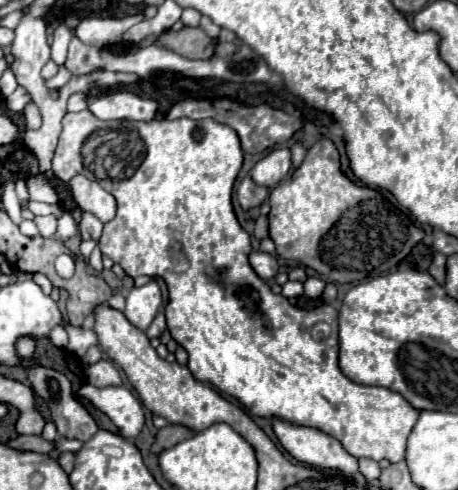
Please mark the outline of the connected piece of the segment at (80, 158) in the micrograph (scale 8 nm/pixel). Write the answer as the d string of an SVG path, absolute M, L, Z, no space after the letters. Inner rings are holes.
M89 110L77 112L77 114L67 114L63 118L63 132L59 136L59 144L55 148L55 156L51 162L51 170L63 180L69 182L69 178L77 174L85 174L91 178L97 176L97 182L115 196L117 200L117 216L105 224L103 234L99 238L99 246L101 252L105 256L109 256L113 262L117 262L129 276L151 276L151 278L163 278L169 290L169 302L165 304L165 314L167 314L167 328L171 332L171 336L187 350L189 354L189 362L187 368L191 370L191 374L201 380L201 382L209 382L215 388L219 388L221 392L237 398L245 408L255 406L255 410L249 410L255 416L279 416L287 422L293 424L301 424L301 426L313 426L323 430L329 436L335 436L343 448L355 456L355 458L371 458L371 460L383 460L387 458L389 462L403 462L405 460L405 450L407 450L407 438L419 418L419 410L413 408L399 392L393 392L389 388L381 388L381 386L365 386L365 384L357 384L353 380L349 380L337 362L337 354L339 354L339 344L337 344L337 310L331 304L323 304L319 308L313 310L303 310L297 306L291 306L289 300L281 294L273 294L271 288L265 284L265 280L261 280L253 268L249 266L249 252L251 252L251 242L249 242L249 234L239 226L233 206L231 206L231 190L233 190L233 182L241 170L243 164L243 150L237 138L237 132L231 130L225 124L219 124L211 118L205 120L191 120L191 118L179 118L179 120L151 120L151 122L131 122L131 120L113 120L113 122L103 122L97 120ZM319 322L327 322L331 326L331 334L323 340L315 340L313 336L313 328Z

